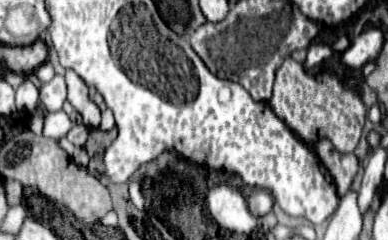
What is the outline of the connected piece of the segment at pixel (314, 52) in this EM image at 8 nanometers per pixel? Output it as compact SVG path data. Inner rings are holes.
M313 43L307 51L306 61L303 64L305 70L321 65L333 55L331 46L322 43Z

